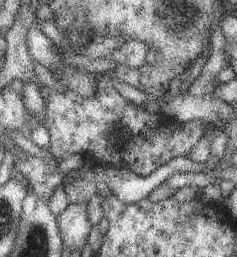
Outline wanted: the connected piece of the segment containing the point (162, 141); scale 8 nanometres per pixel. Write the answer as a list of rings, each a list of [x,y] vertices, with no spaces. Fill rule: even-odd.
[[[102,73],[95,74],[95,81],[97,81],[97,93],[95,93],[95,95],[91,95],[91,97],[83,97],[83,95],[77,95],[77,93],[75,93],[73,89],[69,89],[69,87],[67,87],[67,91],[55,91],[55,89],[51,89],[43,85],[43,87],[39,89],[39,92],[41,96],[43,97],[46,103],[46,108],[47,108],[46,109],[47,118],[44,121],[41,121],[39,118],[31,114],[27,109],[25,109],[25,111],[29,113],[29,121],[31,121],[31,125],[35,125],[35,126],[42,125],[49,130],[50,151],[57,161],[61,162],[65,160],[66,158],[70,157],[71,155],[80,154],[84,158],[87,158],[87,157],[92,157],[93,159],[95,158],[95,160],[97,159],[97,161],[101,161],[101,163],[107,163],[107,162],[111,163],[111,161],[115,161],[115,157],[111,157],[110,155],[117,155],[117,153],[119,153],[119,155],[135,155],[135,157],[121,157],[121,161],[123,161],[123,163],[125,163],[125,165],[129,167],[129,171],[130,169],[133,169],[135,173],[142,173],[142,176],[147,176],[152,171],[155,171],[155,169],[157,169],[158,167],[161,167],[162,165],[165,165],[166,163],[169,163],[172,159],[175,159],[178,157],[186,158],[185,155],[187,155],[187,153],[189,153],[189,151],[191,151],[191,149],[195,147],[198,141],[201,141],[200,139],[201,137],[203,137],[205,133],[205,127],[207,127],[207,122],[201,121],[201,119],[185,122],[185,125],[183,125],[182,129],[175,129],[175,132],[173,133],[173,135],[167,135],[165,134],[165,129],[164,129],[164,124],[167,119],[164,116],[162,116],[161,114],[151,115],[151,111],[149,111],[150,113],[149,114],[147,111],[145,111],[145,109],[143,109],[143,107],[136,105],[133,102],[127,101],[119,92],[117,92],[114,89],[113,82],[111,81],[111,79],[109,79],[105,75],[102,75]],[[124,124],[128,125],[129,131],[127,131],[127,129],[123,129]]]

